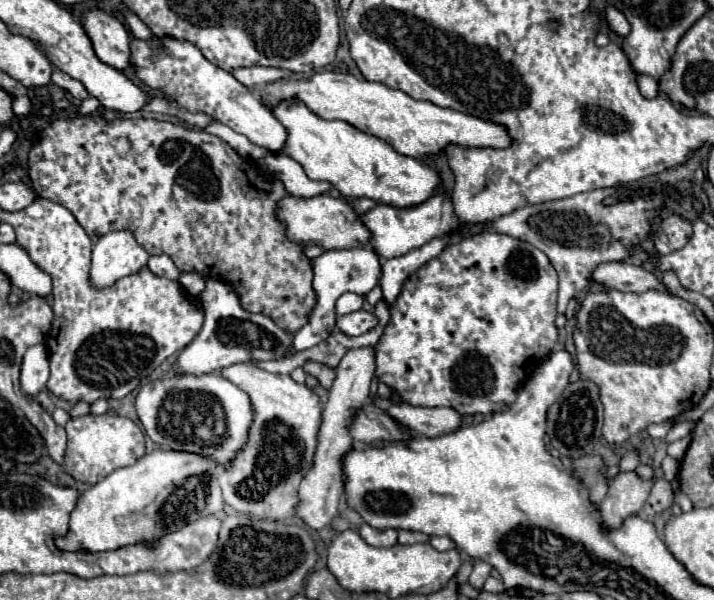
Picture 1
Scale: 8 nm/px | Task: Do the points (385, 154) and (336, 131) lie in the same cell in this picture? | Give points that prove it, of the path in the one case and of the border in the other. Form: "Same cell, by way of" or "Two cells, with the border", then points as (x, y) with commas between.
Same cell, by way of (361, 142)

